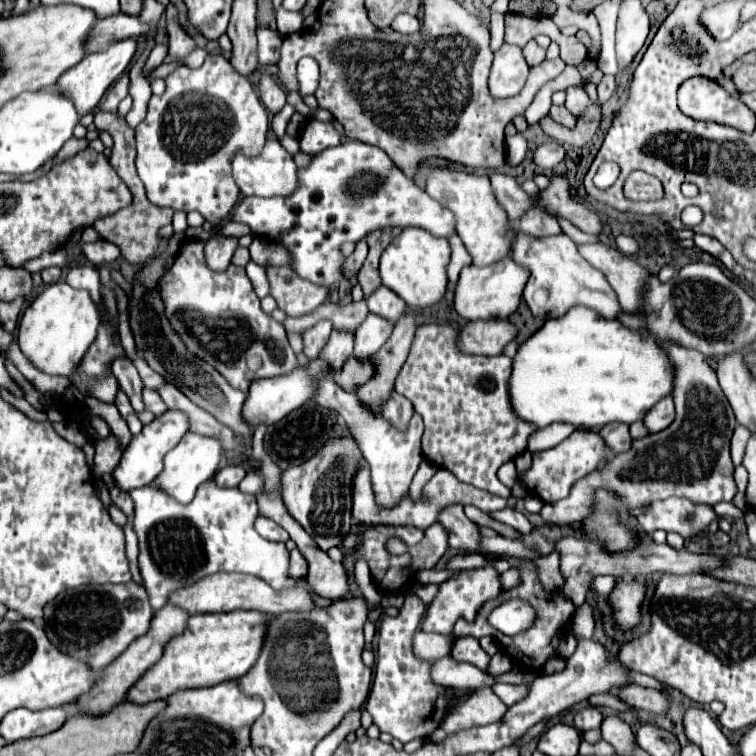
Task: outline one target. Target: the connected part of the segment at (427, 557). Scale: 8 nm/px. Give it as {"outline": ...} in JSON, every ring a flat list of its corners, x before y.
{"outline":[[439,523,427,527,425,541,421,545,415,545,415,549,411,549,413,563,417,563,413,565,415,571,433,569,445,551,447,551,447,531]]}

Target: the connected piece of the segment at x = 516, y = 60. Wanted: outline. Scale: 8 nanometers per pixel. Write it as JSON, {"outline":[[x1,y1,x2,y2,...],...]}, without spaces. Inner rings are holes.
{"outline":[[503,43,495,53,489,75,489,91,493,97,515,97,527,83,529,67,519,47]]}

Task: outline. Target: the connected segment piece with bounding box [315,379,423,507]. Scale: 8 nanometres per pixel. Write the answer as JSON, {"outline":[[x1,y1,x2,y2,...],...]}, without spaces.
{"outline":[[321,381,317,385,317,395,315,401,327,409,337,411,351,435,355,437,359,451,363,453,363,459,367,461,367,465,371,467,371,481,373,481,373,489,377,495,377,503,383,507,393,507,409,489,413,475,419,469,419,463,423,461,423,451,421,448,421,439,423,437,423,419,417,413,411,417,407,431,401,433,401,429,395,429,387,423,387,419,381,413,375,413,371,409,367,409,367,405,361,405,359,397,355,393,347,393,341,387,337,387,333,381]]}

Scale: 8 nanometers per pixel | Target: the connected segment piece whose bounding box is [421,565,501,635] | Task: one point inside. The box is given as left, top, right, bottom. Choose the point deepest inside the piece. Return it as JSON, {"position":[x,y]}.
{"position":[462,596]}

